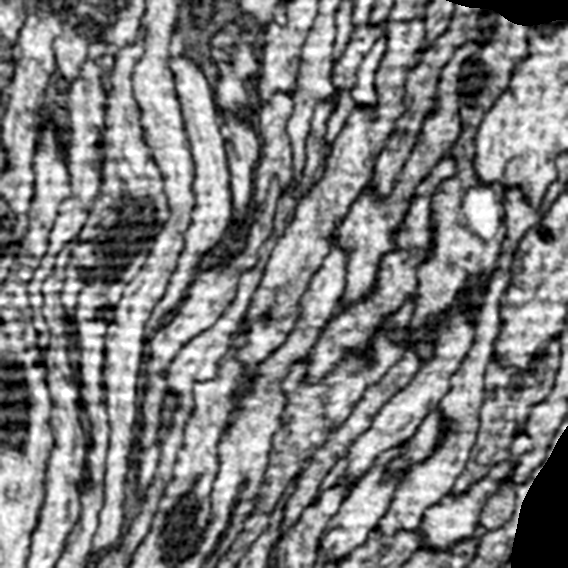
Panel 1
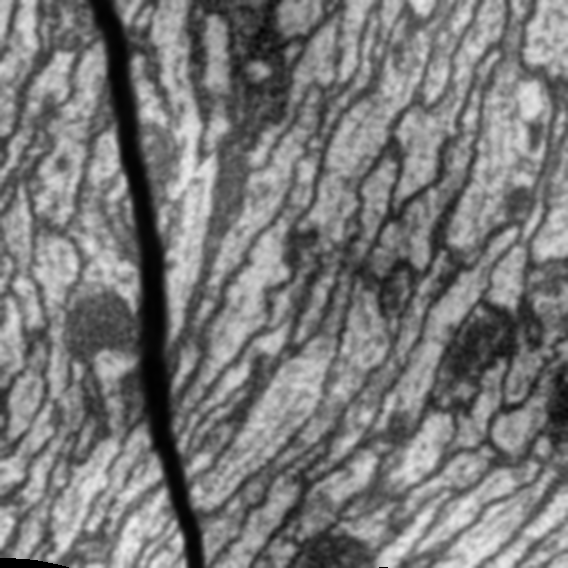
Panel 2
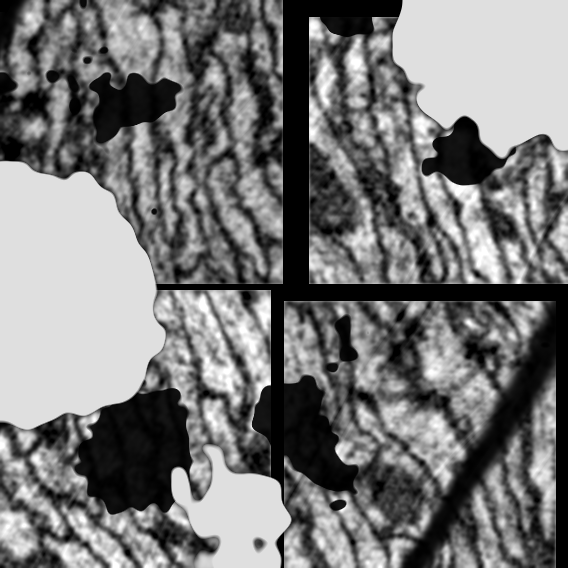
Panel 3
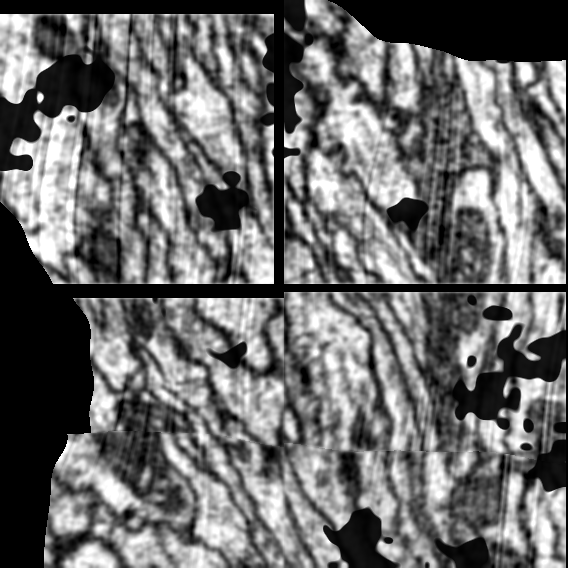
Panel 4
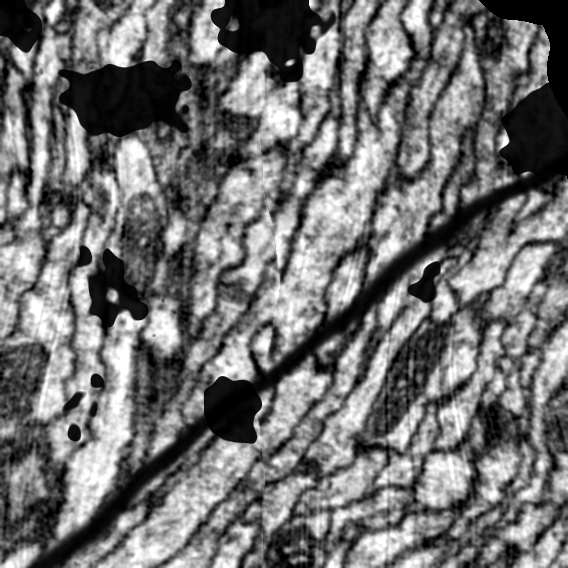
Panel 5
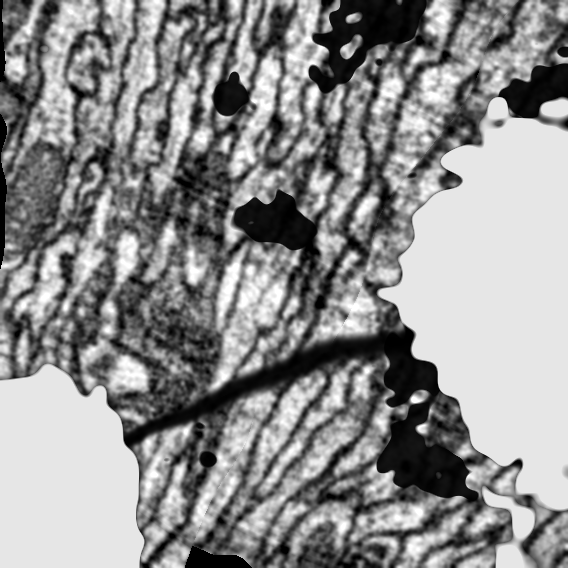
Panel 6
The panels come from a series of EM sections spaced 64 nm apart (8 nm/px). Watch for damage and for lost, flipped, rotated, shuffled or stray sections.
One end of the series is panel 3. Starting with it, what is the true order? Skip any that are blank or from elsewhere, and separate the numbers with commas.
3, 1, 2, 5, 4, 6

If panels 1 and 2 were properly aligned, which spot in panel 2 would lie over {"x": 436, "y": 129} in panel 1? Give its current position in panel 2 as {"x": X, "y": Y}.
{"x": 485, "y": 12}

